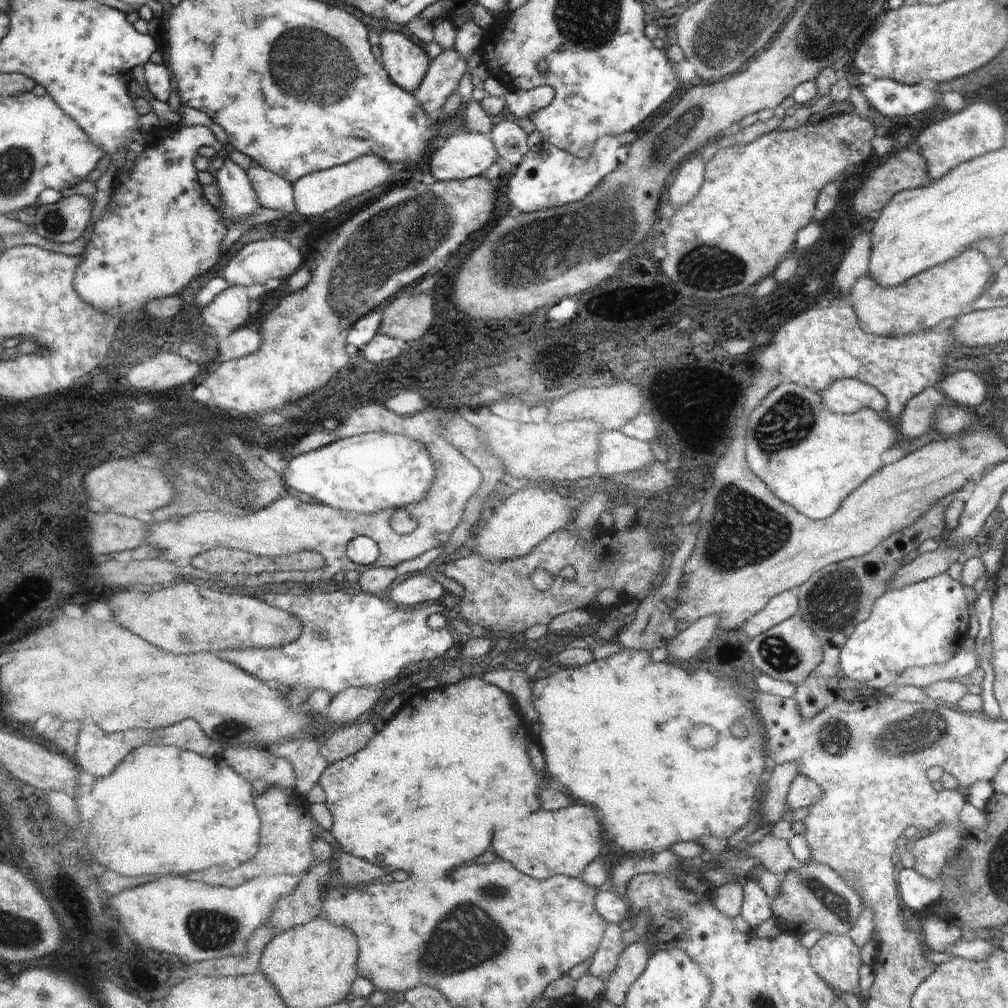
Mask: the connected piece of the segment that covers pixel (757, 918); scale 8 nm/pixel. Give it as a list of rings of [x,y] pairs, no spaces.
[[[747,878],[742,880],[742,883],[743,903],[740,915],[748,922],[750,930],[752,930],[772,918],[774,913],[771,911],[770,897],[757,880]]]

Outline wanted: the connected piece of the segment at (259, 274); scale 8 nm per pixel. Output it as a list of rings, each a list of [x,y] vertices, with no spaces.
[[[275,234],[272,239],[246,244],[228,263],[223,274],[232,284],[245,287],[252,284],[265,285],[270,278],[287,280],[300,268],[301,252],[291,246],[288,235]]]

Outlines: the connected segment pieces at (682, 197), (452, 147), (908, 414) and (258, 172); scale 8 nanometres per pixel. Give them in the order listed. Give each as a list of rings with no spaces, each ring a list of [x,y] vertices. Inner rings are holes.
[[[693,156],[680,167],[673,177],[672,186],[668,191],[668,198],[678,208],[689,203],[699,193],[704,182],[705,163],[701,156]]]
[[[460,131],[448,136],[429,158],[430,172],[436,181],[464,180],[484,174],[496,157],[489,136]]]
[[[937,386],[923,388],[918,395],[908,400],[902,414],[895,420],[896,427],[910,440],[931,432],[933,412],[943,400],[944,396]]]
[[[259,166],[250,167],[247,175],[258,194],[260,206],[272,210],[280,209],[288,212],[288,218],[297,215],[294,202],[294,189],[285,178]]]

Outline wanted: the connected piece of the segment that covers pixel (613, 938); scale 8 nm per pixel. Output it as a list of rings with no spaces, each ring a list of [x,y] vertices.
[[[608,923],[603,940],[593,954],[594,959],[589,971],[602,977],[606,982],[611,978],[611,972],[619,966],[619,960],[626,948],[620,940],[624,927],[618,923]]]

